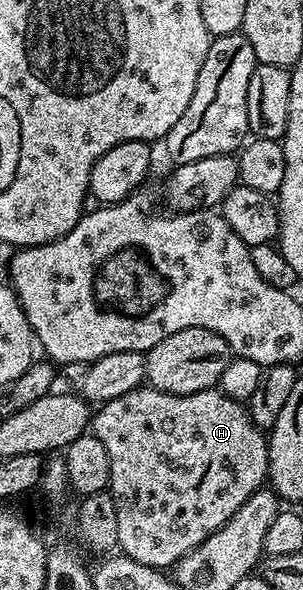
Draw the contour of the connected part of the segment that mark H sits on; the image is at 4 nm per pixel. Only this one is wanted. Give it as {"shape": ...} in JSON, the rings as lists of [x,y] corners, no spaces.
{"shape":[[[150,386],[134,388],[129,390],[129,394],[121,394],[121,398],[113,398],[109,402],[98,405],[94,409],[89,432],[105,445],[105,450],[109,450],[109,466],[111,467],[109,491],[117,506],[118,547],[121,549],[122,555],[133,558],[150,568],[170,569],[182,556],[189,554],[197,546],[201,546],[205,542],[205,538],[209,538],[214,532],[219,531],[221,526],[225,526],[225,522],[229,522],[233,518],[233,514],[237,514],[237,510],[241,510],[241,506],[245,506],[247,499],[264,487],[265,481],[268,479],[268,437],[265,435],[264,429],[257,427],[252,422],[246,407],[240,401],[229,398],[223,391],[215,388],[206,388],[204,392],[194,392],[188,396],[165,394]]]}

